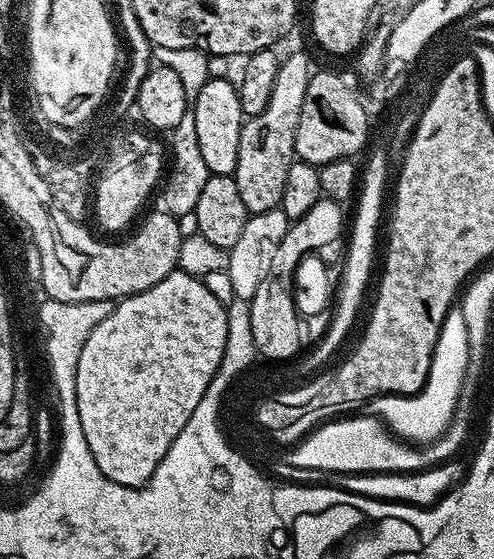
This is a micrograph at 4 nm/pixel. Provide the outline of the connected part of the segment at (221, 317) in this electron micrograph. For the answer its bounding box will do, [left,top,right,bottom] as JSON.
[75,269,227,489]

